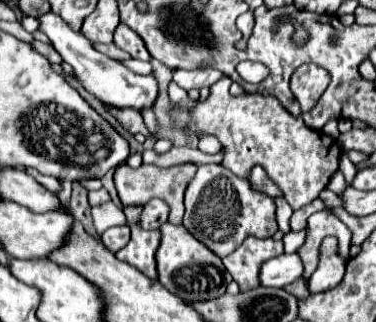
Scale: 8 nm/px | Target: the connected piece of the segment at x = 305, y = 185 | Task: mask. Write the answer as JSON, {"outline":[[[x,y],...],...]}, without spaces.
{"outline":[[[227,76],[221,82],[215,82],[209,96],[197,100],[195,114],[185,114],[183,108],[173,104],[169,110],[173,128],[195,134],[197,138],[205,134],[219,138],[223,152],[221,164],[239,178],[247,180],[251,168],[261,164],[291,208],[301,208],[319,196],[329,178],[339,170],[343,150],[337,140],[331,142],[331,136],[311,130],[301,116],[291,116],[271,94],[231,96],[229,86],[231,80]]]}

